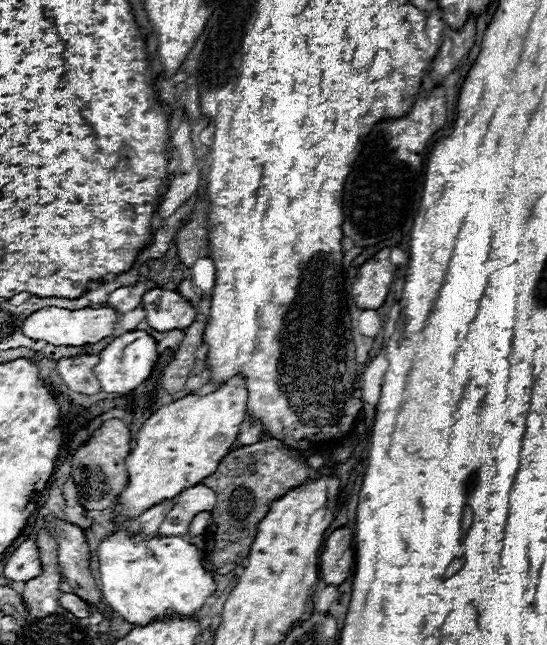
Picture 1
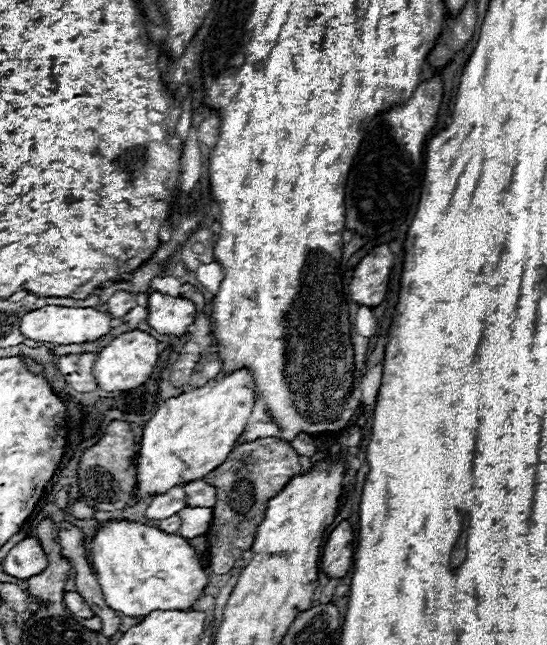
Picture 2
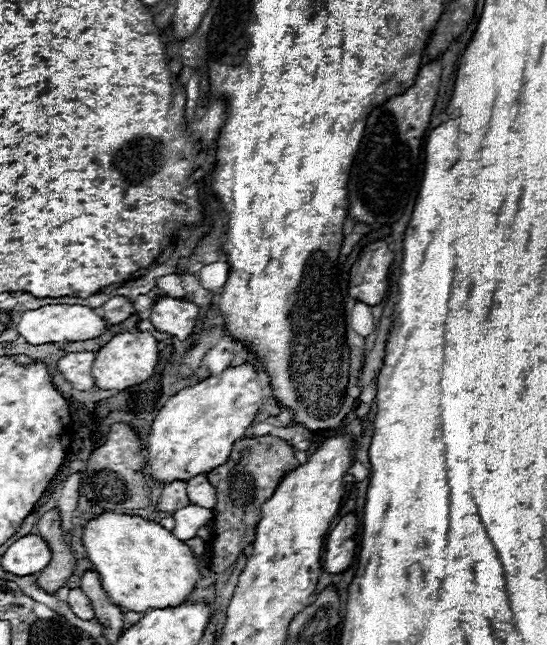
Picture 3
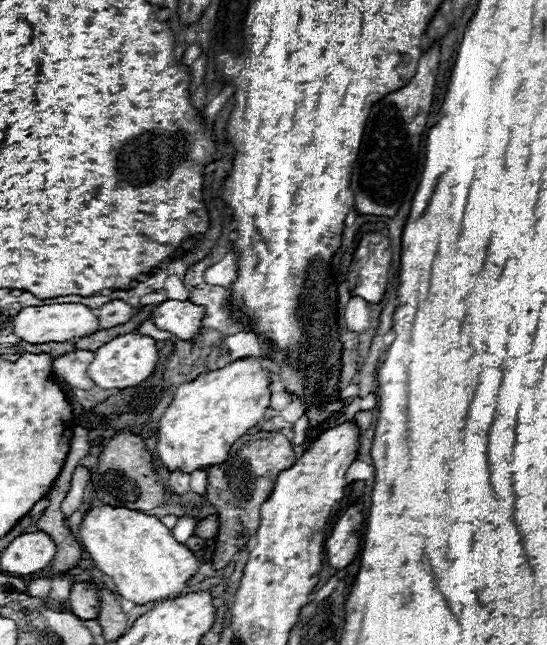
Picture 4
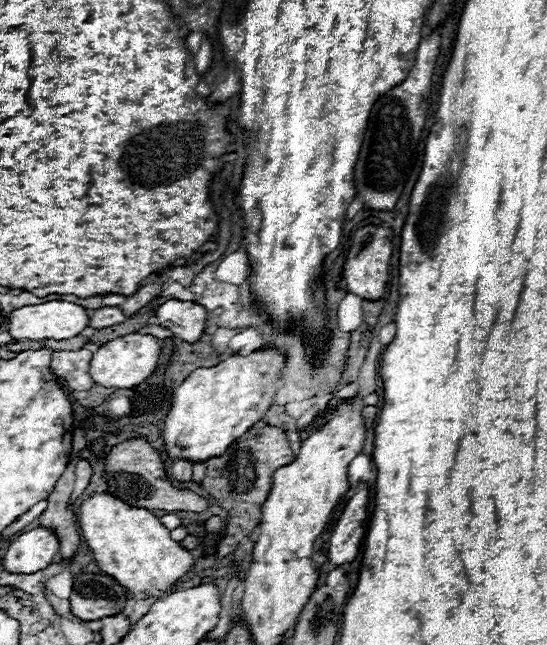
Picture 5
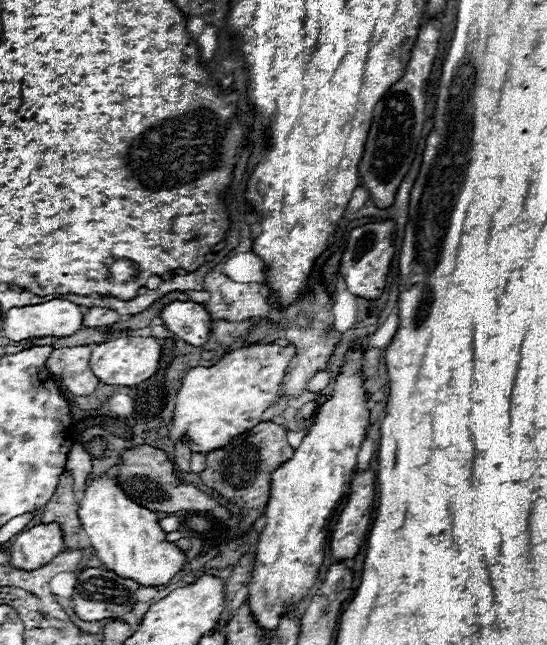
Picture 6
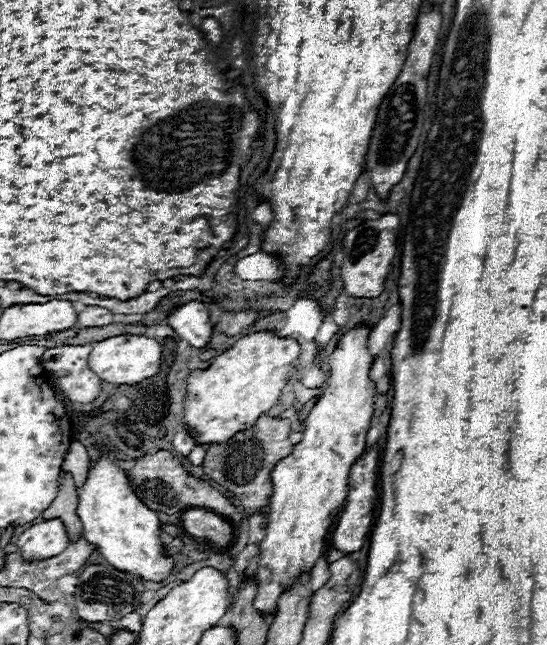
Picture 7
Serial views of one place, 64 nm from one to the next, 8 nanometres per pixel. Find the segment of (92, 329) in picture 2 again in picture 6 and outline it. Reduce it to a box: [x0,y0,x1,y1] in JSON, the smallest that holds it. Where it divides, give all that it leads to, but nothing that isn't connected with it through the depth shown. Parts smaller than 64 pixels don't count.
[2,298,84,340]

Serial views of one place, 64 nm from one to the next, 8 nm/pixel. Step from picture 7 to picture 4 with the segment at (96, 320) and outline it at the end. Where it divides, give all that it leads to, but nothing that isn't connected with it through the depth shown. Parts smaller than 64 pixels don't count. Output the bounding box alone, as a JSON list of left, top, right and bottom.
[98,300,134,328]

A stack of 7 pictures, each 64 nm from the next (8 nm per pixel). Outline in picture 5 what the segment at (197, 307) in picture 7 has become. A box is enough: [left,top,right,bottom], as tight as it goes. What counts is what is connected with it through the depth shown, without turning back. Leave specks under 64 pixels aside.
[156,300,206,342]

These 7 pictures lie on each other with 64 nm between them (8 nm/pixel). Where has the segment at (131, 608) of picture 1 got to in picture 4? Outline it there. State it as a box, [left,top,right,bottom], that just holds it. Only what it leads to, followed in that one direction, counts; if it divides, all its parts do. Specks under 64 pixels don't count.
[80,506,198,604]

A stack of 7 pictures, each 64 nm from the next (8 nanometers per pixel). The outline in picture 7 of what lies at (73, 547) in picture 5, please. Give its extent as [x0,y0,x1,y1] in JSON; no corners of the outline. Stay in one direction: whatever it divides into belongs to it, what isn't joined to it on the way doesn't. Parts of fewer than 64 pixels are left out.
[42,472,82,542]

